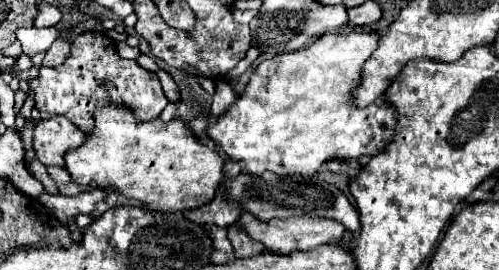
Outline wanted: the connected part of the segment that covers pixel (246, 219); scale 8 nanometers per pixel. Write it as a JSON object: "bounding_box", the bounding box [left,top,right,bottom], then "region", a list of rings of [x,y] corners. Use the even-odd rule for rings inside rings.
{"bounding_box":[239,213,345,253],"region":[[[243,213],[239,217],[239,227],[255,241],[261,241],[271,253],[293,253],[293,251],[309,251],[329,241],[339,241],[345,233],[345,227],[331,219],[319,217],[291,217],[291,219],[269,219],[261,221],[251,213]]]}

